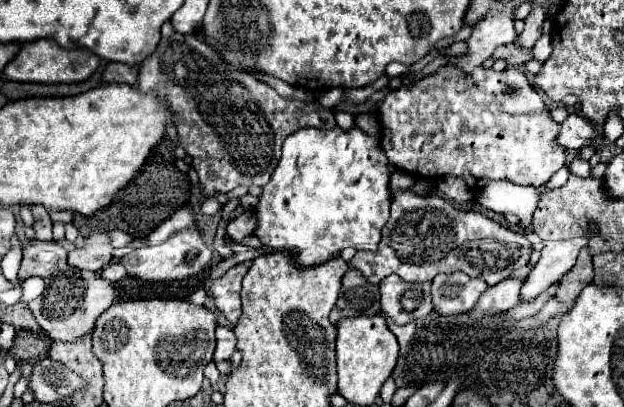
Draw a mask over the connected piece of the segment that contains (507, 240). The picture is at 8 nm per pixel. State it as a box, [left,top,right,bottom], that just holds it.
[351,171,531,285]

